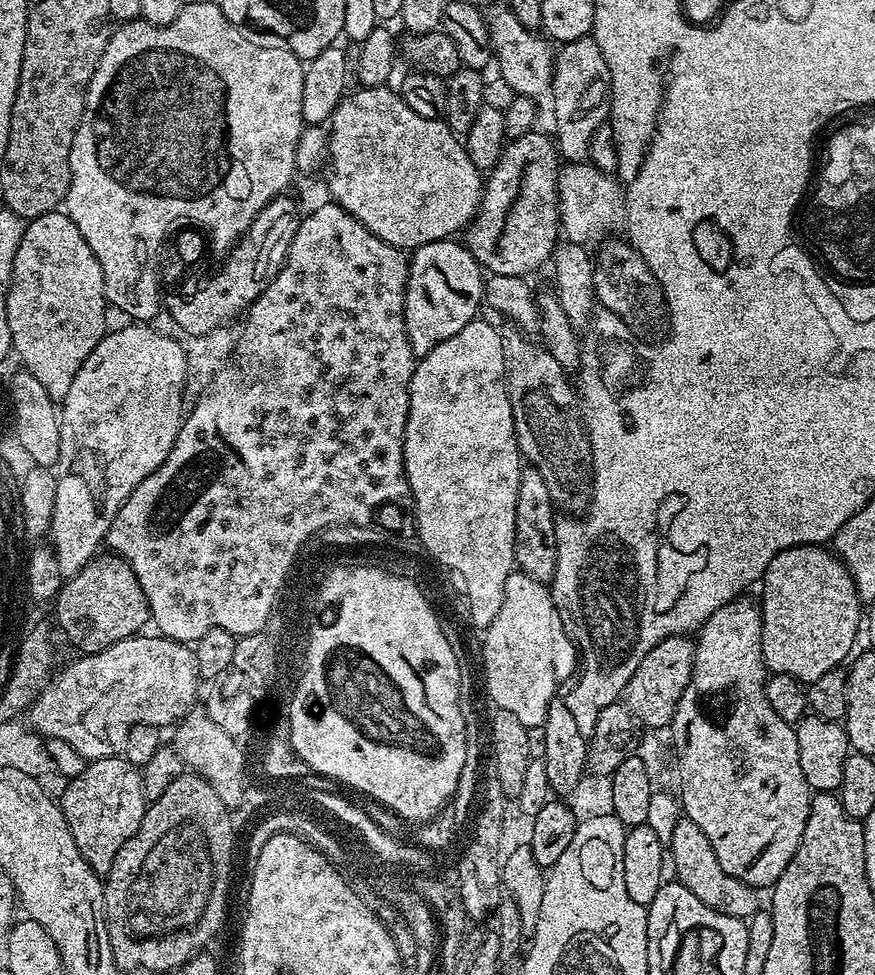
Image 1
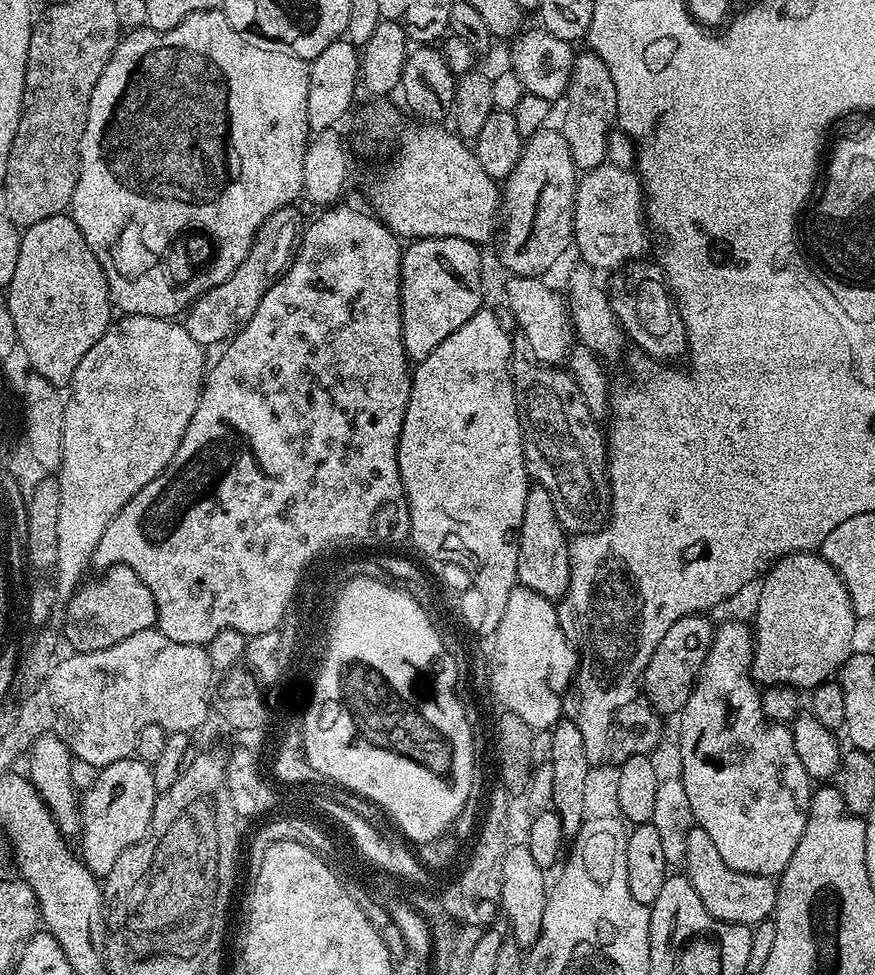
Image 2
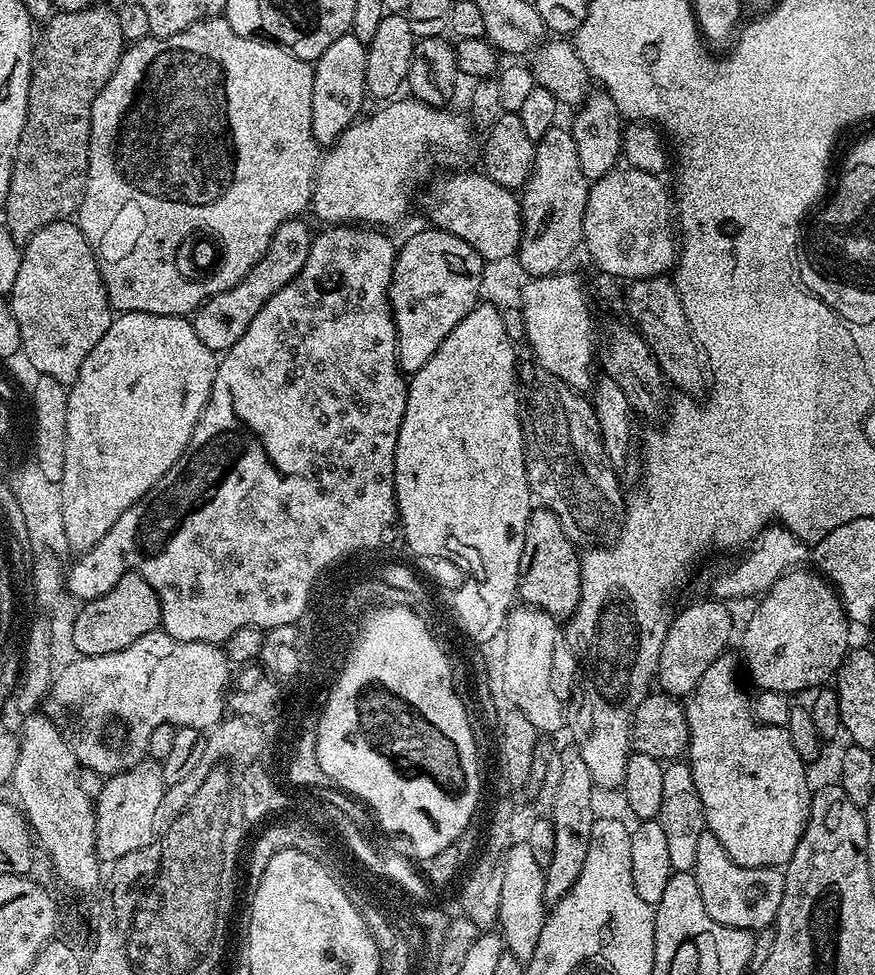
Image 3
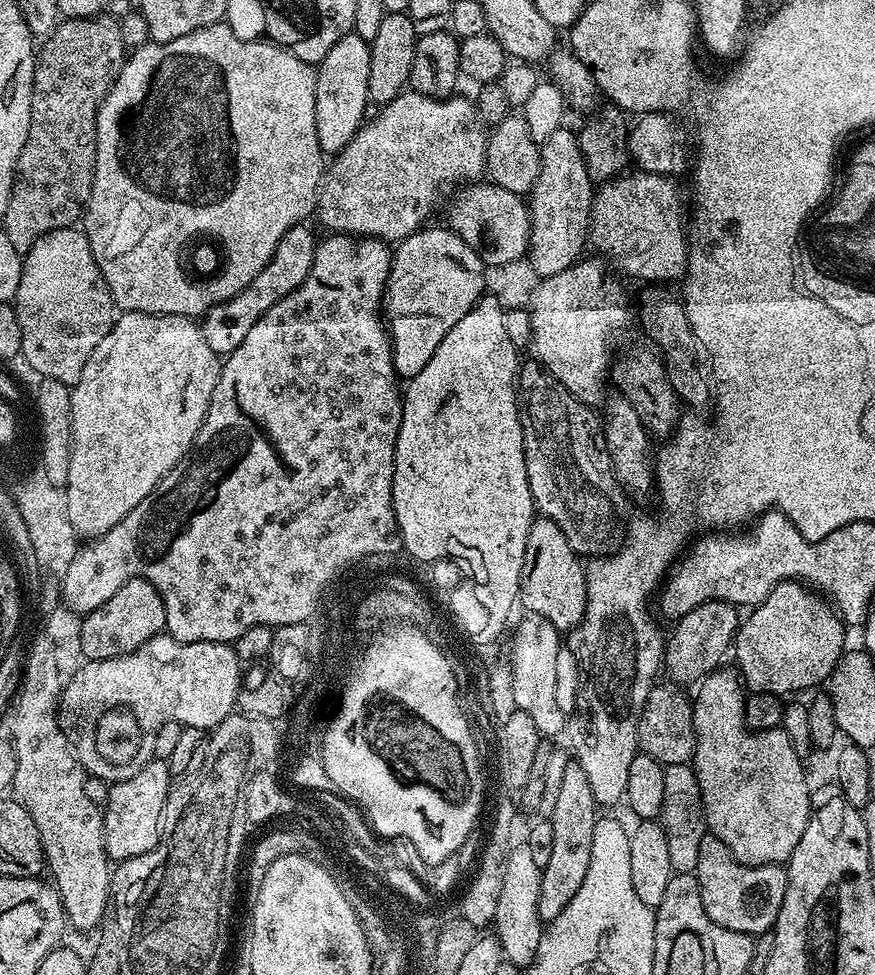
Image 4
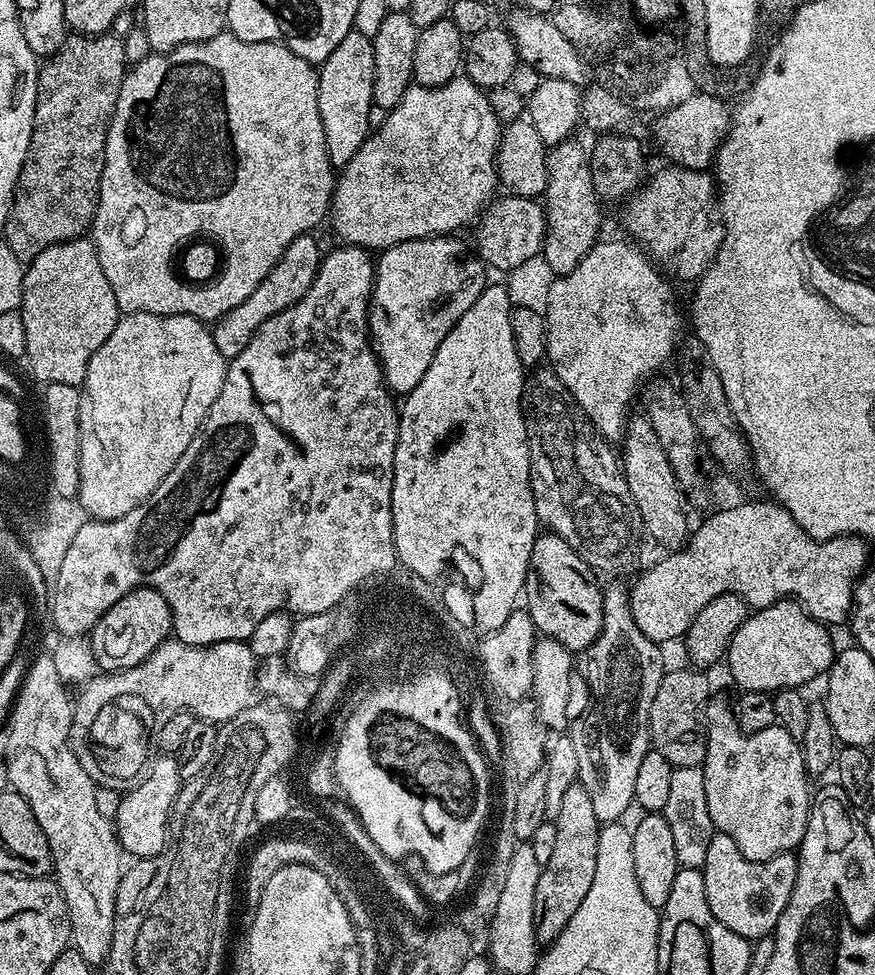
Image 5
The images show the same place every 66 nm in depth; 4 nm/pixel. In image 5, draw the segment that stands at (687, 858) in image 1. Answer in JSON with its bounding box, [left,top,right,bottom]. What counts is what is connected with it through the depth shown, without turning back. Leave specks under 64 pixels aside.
[702,832,798,942]

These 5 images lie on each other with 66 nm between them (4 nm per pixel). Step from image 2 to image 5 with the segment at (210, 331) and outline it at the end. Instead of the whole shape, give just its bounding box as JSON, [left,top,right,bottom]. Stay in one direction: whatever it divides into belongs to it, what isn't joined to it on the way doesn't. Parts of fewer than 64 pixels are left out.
[210,234,322,362]

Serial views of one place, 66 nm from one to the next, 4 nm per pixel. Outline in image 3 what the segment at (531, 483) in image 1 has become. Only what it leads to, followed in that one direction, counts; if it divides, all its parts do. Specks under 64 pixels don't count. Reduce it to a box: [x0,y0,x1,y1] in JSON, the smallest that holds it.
[518,506,580,617]

